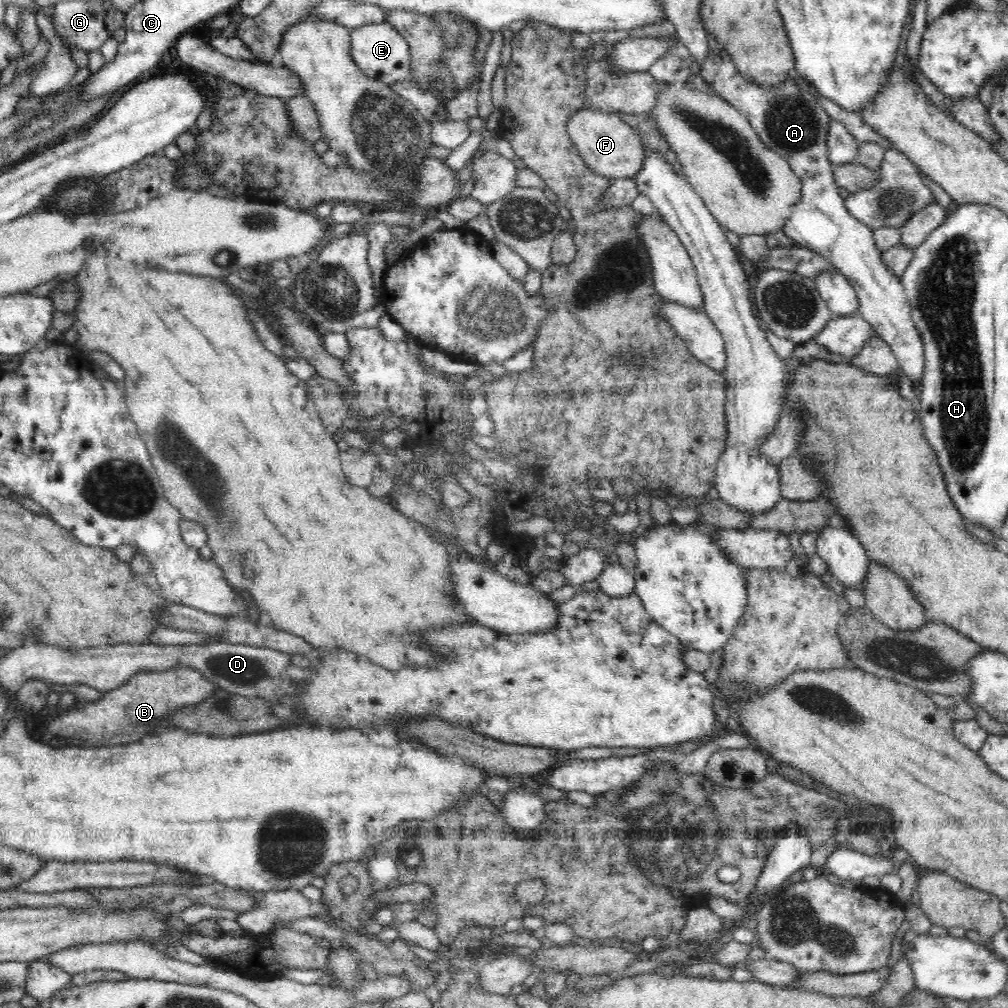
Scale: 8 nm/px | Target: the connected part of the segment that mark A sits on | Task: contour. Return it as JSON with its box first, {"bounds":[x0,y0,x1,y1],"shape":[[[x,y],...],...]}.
{"bounds":[700,52,924,381],"shape":[[[709,52],[701,67],[700,76],[716,95],[726,99],[748,118],[758,133],[759,140],[769,150],[784,157],[792,171],[800,177],[800,202],[788,209],[789,216],[785,217],[783,226],[784,234],[797,246],[809,248],[828,259],[831,266],[846,277],[857,294],[858,314],[872,325],[877,336],[890,345],[903,373],[912,381],[920,380],[924,376],[924,341],[912,320],[911,306],[904,286],[900,278],[892,274],[882,261],[873,230],[848,212],[844,205],[845,199],[838,193],[839,186],[835,183],[826,145],[832,118],[816,101],[813,90],[795,75],[791,75],[778,88],[758,86],[744,79],[724,52],[720,55]]]}

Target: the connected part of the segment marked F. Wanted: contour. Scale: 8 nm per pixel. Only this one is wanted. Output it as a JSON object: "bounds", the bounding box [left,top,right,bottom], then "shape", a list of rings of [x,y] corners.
{"bounds":[566,105,644,180],"shape":[[[587,105],[574,111],[566,121],[572,143],[592,171],[611,180],[634,177],[644,162],[644,144],[640,136],[616,113],[606,113]]]}

